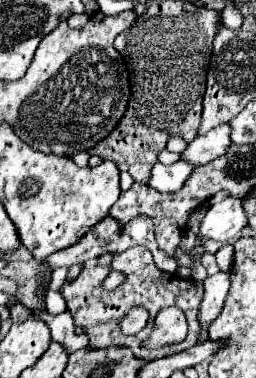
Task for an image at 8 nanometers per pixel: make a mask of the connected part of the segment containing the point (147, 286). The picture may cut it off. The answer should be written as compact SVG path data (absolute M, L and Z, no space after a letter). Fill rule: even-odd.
M134 246L130 250L124 250L120 254L114 254L112 260L110 260L110 266L98 266L98 264L86 264L86 268L80 272L78 278L74 280L66 280L60 288L60 294L64 296L66 300L66 310L72 314L74 318L74 326L76 328L82 328L84 334L88 336L88 348L94 350L94 348L106 348L106 346L126 346L130 348L132 352L138 352L138 358L142 360L156 360L156 358L162 358L164 356L170 356L190 348L196 344L198 340L198 334L200 334L200 322L198 322L198 306L202 302L202 282L196 282L196 280L186 280L186 278L180 278L180 276L174 276L174 274L166 274L162 270L156 268L154 260L152 260L152 254L144 248L144 246ZM112 272L120 272L126 276L126 280L114 288L114 290L106 290L102 286L104 278ZM134 306L140 306L140 308L146 308L150 318L148 318L148 324L144 330L140 330L138 334L134 336L126 336L120 332L120 320L128 314L130 308ZM164 306L176 306L180 308L184 314L186 314L186 320L188 320L188 336L184 342L172 346L172 348L160 348L160 350L144 350L140 346L140 342L144 338L148 338L148 334L152 332L154 328L154 318L158 314L158 310L162 310Z

